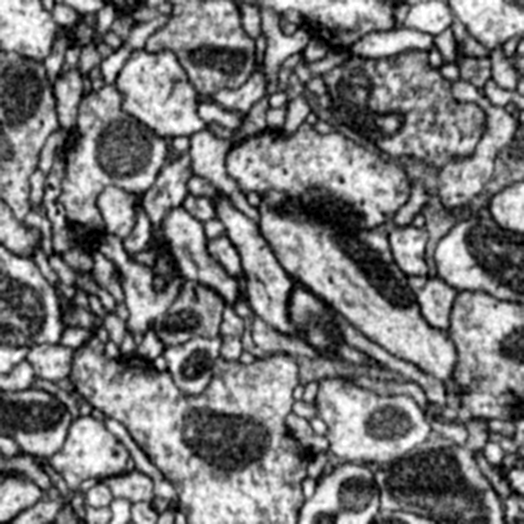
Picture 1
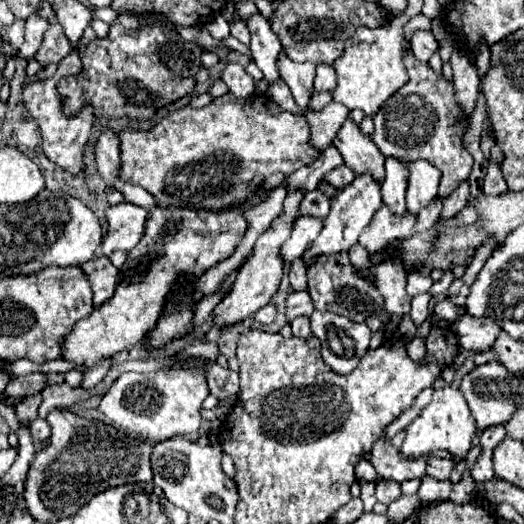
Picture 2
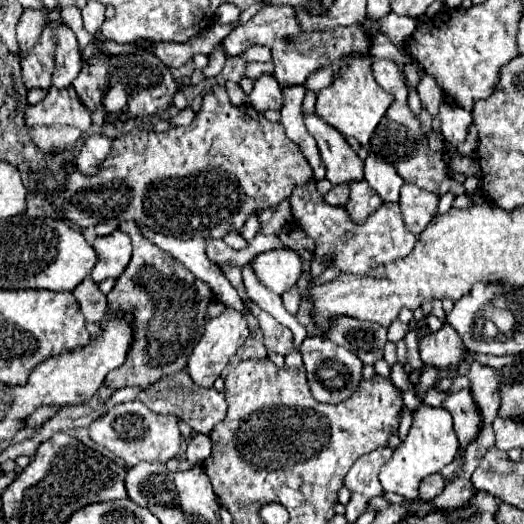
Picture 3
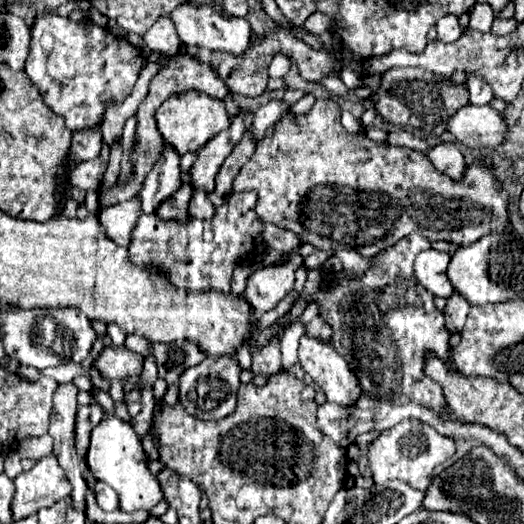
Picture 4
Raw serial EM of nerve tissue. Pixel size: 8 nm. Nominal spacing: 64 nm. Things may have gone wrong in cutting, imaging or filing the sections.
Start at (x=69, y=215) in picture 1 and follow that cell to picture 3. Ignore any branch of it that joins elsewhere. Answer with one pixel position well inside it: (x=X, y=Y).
(x=420, y=159)

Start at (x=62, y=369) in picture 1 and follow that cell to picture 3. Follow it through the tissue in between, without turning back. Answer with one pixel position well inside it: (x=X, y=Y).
(x=444, y=350)

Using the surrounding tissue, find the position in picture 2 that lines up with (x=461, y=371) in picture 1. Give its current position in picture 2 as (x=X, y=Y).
(x=73, y=346)

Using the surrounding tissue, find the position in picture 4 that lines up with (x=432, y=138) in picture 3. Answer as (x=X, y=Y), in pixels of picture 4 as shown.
(x=110, y=154)

